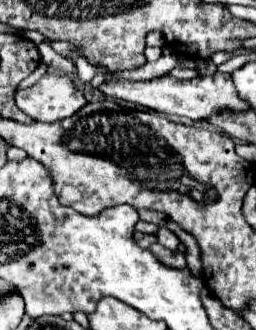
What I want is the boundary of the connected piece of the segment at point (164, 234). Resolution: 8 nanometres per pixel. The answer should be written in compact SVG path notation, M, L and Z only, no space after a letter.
M160 228L156 236L158 236L158 242L170 250L176 250L178 248L178 244L180 244L178 236L176 236L174 232L170 232L168 228Z

